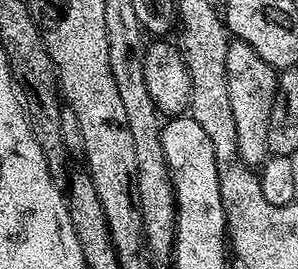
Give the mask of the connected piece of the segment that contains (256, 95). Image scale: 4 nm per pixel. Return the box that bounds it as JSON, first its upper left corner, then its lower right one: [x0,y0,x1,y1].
[227,39,278,166]

